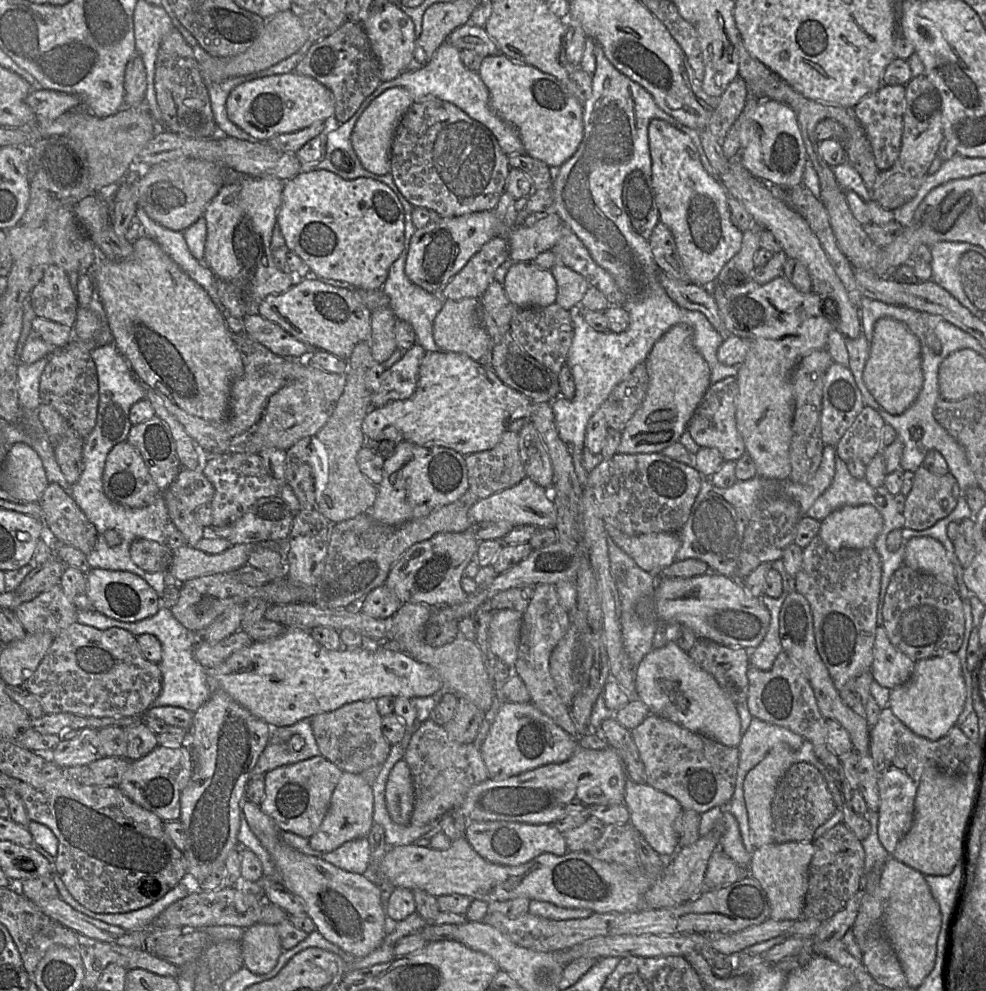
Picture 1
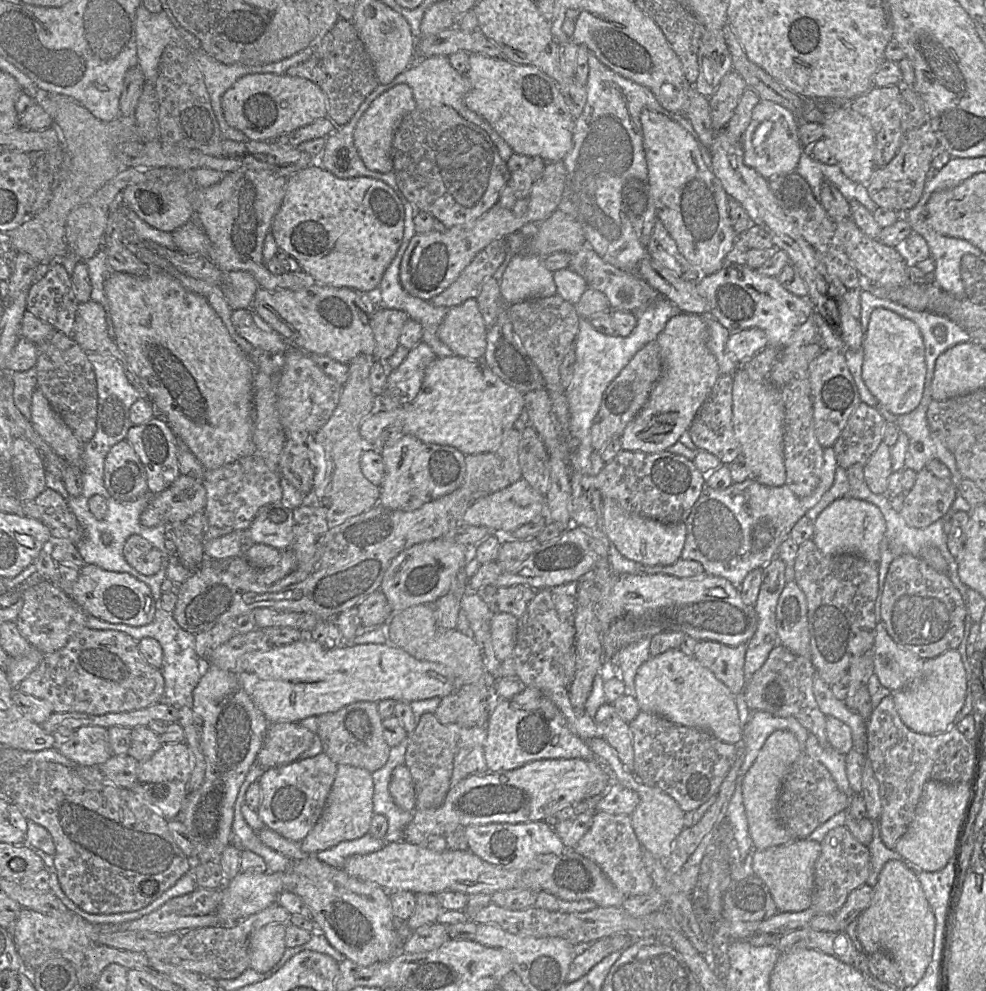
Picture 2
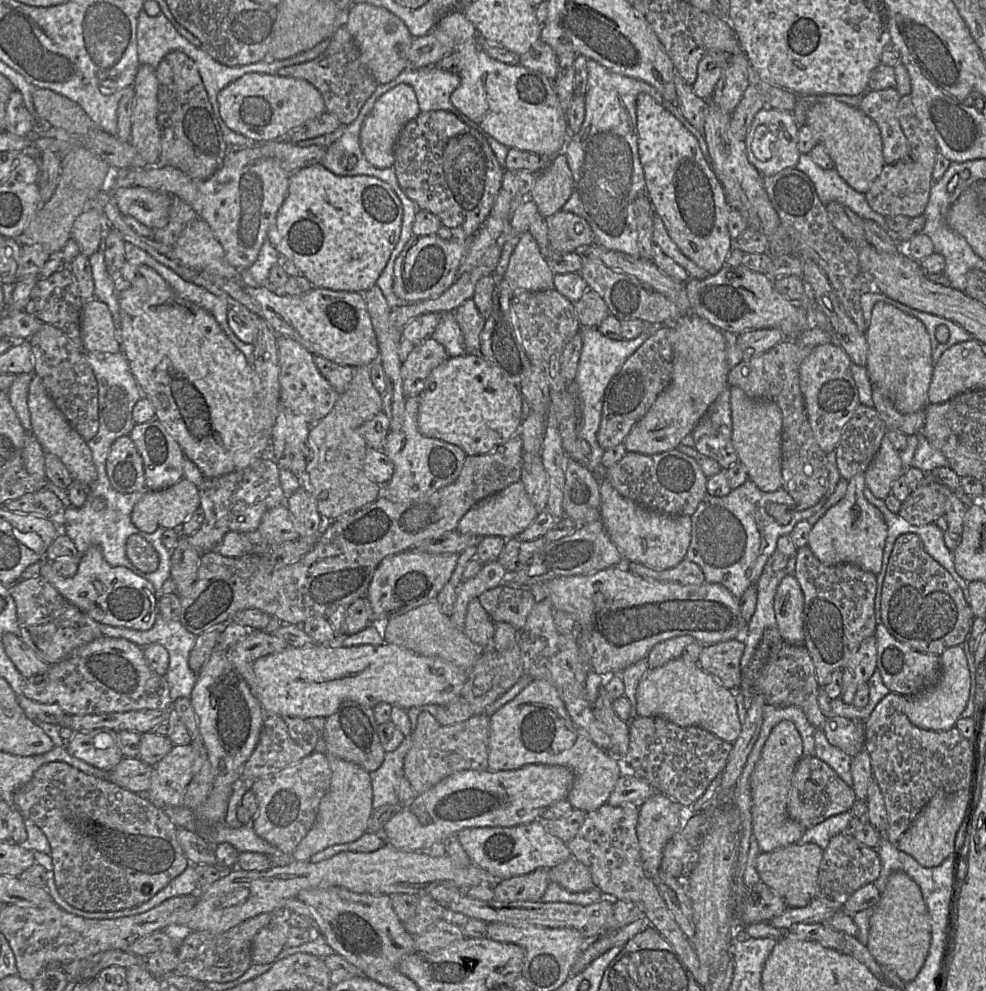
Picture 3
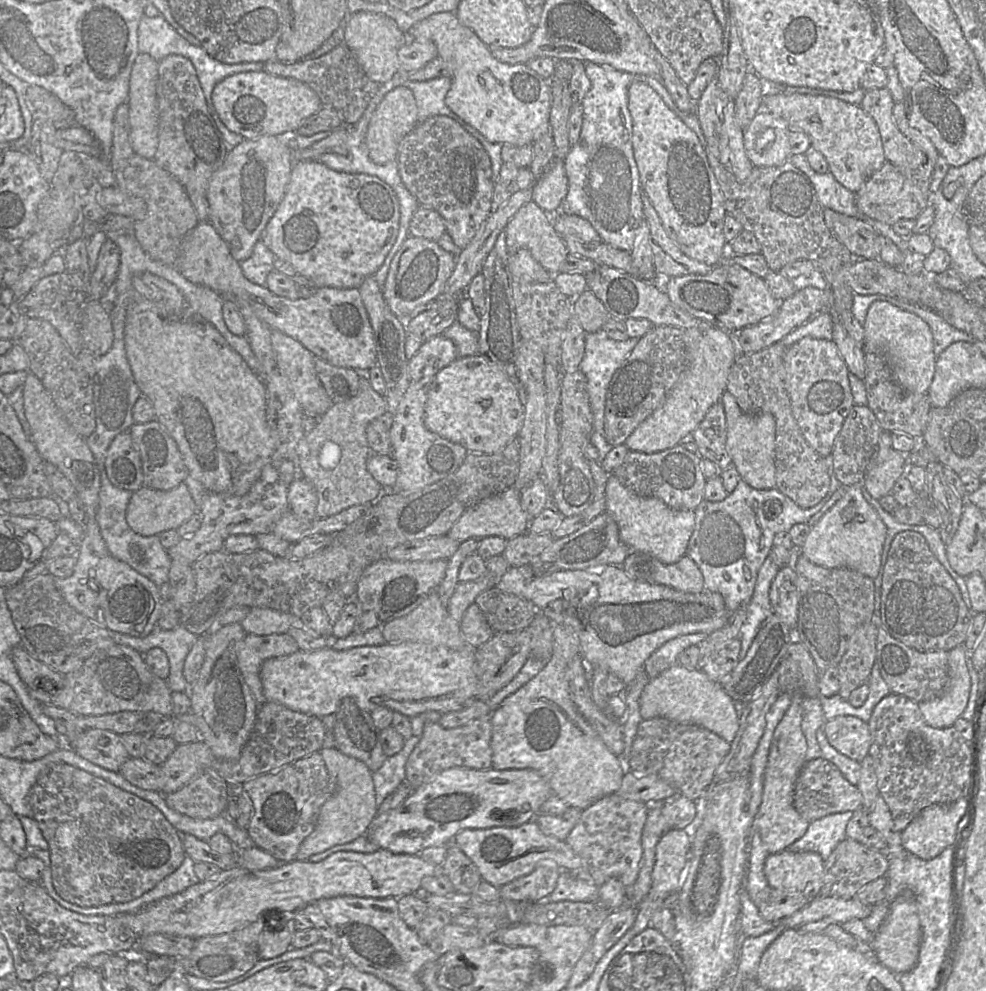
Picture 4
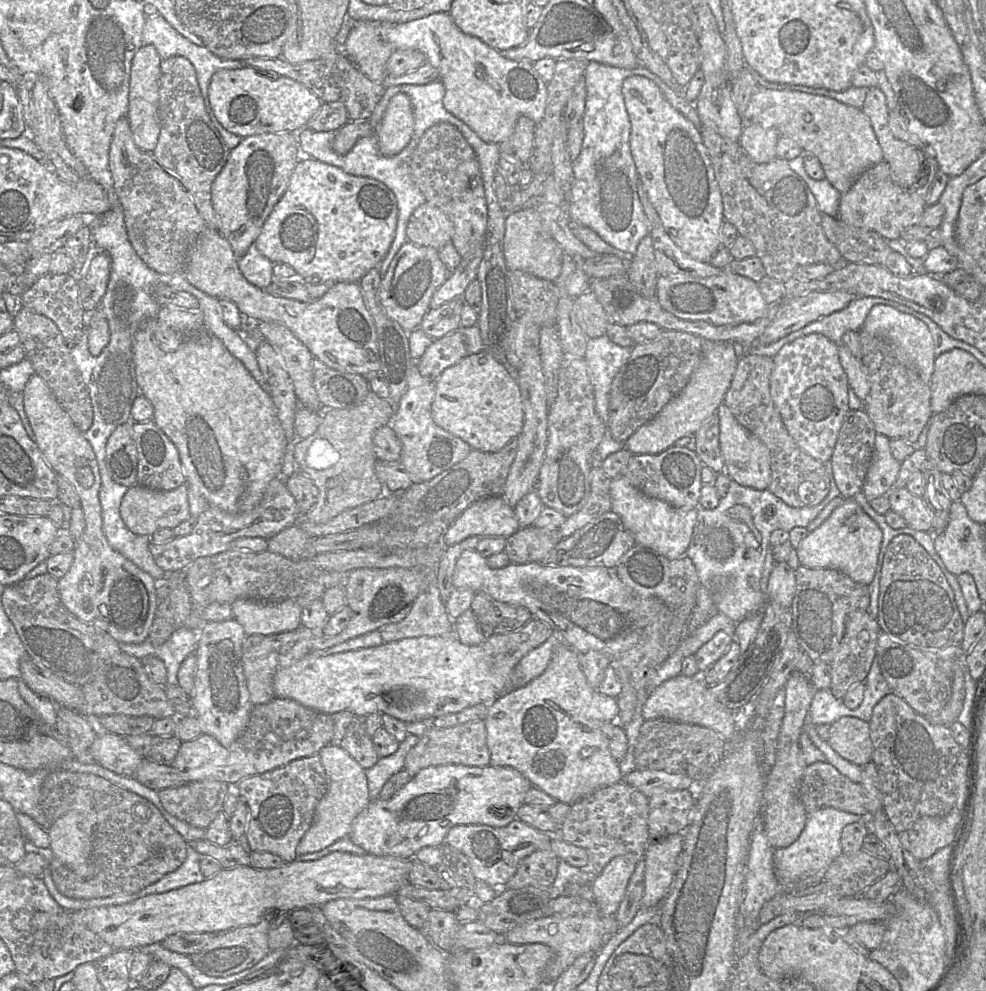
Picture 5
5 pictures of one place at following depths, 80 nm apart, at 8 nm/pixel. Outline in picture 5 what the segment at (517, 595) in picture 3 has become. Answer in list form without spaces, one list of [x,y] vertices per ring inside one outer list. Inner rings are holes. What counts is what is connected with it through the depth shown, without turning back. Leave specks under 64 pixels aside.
[[[476,592],[470,608],[488,636],[519,630],[533,618],[527,608],[497,601],[482,592]]]

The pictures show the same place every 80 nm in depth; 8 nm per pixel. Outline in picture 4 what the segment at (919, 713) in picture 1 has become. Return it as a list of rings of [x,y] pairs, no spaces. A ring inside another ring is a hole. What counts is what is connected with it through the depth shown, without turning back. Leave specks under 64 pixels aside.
[[[957,646],[948,653],[948,687],[940,696],[931,701],[918,703],[924,721],[933,728],[947,728],[964,712],[970,692],[970,676],[966,665],[964,649]]]

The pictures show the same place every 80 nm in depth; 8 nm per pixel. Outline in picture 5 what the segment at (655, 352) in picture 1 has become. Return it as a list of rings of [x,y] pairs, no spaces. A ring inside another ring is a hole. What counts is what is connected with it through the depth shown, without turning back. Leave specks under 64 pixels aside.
[[[703,339],[703,353],[704,358],[686,387],[625,441],[625,448],[632,454],[659,454],[673,447],[678,439],[695,434],[716,413],[731,385],[738,358],[733,343],[729,341]]]

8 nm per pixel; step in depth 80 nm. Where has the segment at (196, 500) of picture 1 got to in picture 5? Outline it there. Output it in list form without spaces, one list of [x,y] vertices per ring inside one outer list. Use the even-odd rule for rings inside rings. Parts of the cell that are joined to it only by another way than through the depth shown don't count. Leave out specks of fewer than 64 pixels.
[[[184,483],[170,491],[154,490],[135,484],[125,493],[120,505],[120,514],[126,526],[138,535],[151,537],[159,529],[174,529],[191,516],[188,484]]]

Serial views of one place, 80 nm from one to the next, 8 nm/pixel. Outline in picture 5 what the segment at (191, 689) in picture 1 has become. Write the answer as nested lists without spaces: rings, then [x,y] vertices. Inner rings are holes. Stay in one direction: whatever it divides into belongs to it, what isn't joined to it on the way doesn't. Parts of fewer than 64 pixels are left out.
[[[184,625],[175,629],[162,645],[154,645],[147,638],[139,644],[119,643],[119,647],[140,660],[149,656],[160,658],[167,668],[167,684],[178,685],[179,668],[188,655],[195,653],[197,644],[198,632]]]

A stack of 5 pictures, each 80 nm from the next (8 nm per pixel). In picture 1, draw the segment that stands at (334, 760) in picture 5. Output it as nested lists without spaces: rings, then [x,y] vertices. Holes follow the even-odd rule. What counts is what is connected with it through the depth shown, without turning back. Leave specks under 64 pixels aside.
[[[343,772],[319,829],[308,839],[309,845],[322,853],[332,852],[347,841],[367,837],[373,824],[372,785],[361,774]]]

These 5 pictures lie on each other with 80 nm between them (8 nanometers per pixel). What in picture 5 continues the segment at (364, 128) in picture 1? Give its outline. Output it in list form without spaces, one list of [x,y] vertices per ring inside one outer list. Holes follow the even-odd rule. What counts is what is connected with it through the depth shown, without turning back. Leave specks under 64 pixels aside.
[[[404,93],[394,95],[384,112],[381,123],[376,126],[378,148],[384,156],[399,154],[411,141],[414,132],[414,114],[410,98]]]

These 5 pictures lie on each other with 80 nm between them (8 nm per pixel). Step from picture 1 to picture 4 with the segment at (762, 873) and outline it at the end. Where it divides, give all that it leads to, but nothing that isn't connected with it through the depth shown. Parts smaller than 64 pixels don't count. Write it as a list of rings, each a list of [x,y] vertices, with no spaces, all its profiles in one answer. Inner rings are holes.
[[[784,850],[767,857],[764,873],[771,888],[812,901],[823,886],[823,867],[824,860],[816,852]]]

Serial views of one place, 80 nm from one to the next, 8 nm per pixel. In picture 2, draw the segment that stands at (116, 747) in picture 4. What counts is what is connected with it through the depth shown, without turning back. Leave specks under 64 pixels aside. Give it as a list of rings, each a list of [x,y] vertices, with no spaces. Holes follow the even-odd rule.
[[[82,726],[74,731],[72,738],[57,747],[79,766],[103,764],[113,756],[108,729],[99,726]]]

